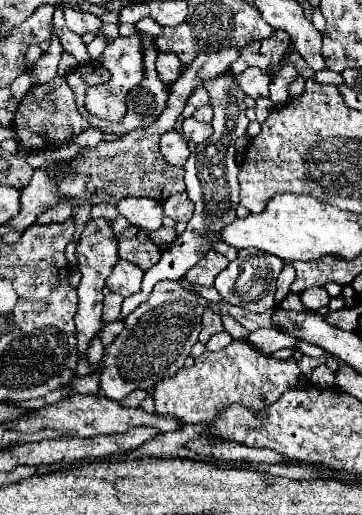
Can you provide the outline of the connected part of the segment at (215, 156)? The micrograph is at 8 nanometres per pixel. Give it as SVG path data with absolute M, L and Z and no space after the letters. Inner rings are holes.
M225 71L223 75L215 77L215 79L207 79L203 83L203 87L209 93L209 103L215 111L213 115L213 135L199 143L197 149L191 153L191 157L185 163L185 185L187 185L187 195L189 199L195 203L195 213L191 217L191 221L187 223L187 229L183 235L177 237L177 241L173 243L171 249L163 251L161 261L157 265L153 265L141 283L141 291L131 295L129 299L123 301L123 309L121 309L121 321L125 321L125 317L135 311L135 307L139 307L139 303L145 303L147 297L153 291L153 285L157 281L163 279L181 279L211 247L213 243L219 239L219 231L229 225L235 219L235 207L239 203L239 181L237 181L237 173L239 167L235 163L235 145L233 139L245 135L249 119L245 117L245 95L239 91L239 85L235 83L235 75Z

